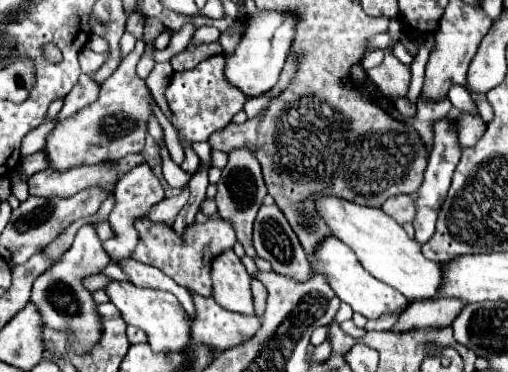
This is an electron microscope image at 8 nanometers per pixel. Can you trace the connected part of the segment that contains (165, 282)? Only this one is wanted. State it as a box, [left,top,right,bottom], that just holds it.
[117,258,195,316]

